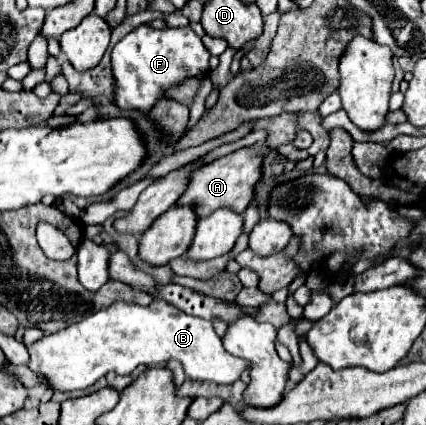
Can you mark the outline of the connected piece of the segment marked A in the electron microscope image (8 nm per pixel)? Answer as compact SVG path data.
M241 148L237 152L231 152L223 158L213 160L211 164L203 164L191 174L191 180L183 192L183 196L175 202L175 206L191 206L197 218L205 218L217 208L229 208L237 214L241 214L253 196L253 186L259 180L259 166L269 156L267 148Z

